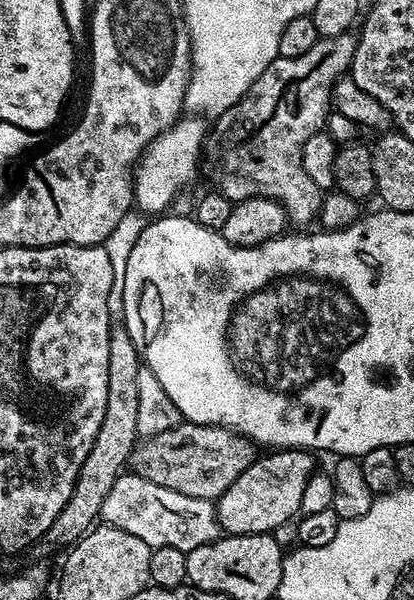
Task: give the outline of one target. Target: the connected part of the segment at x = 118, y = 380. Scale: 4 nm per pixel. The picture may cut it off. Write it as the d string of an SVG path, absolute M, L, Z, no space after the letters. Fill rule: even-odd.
M123 324L110 334L110 361L107 365L107 400L106 411L99 425L98 436L95 437L94 447L82 464L76 477L75 488L66 508L55 518L54 524L29 549L29 556L35 561L48 559L52 550L69 547L78 542L99 519L100 510L108 492L116 479L123 473L131 459L132 450L138 441L138 372L142 368L139 351L134 348L130 334Z

